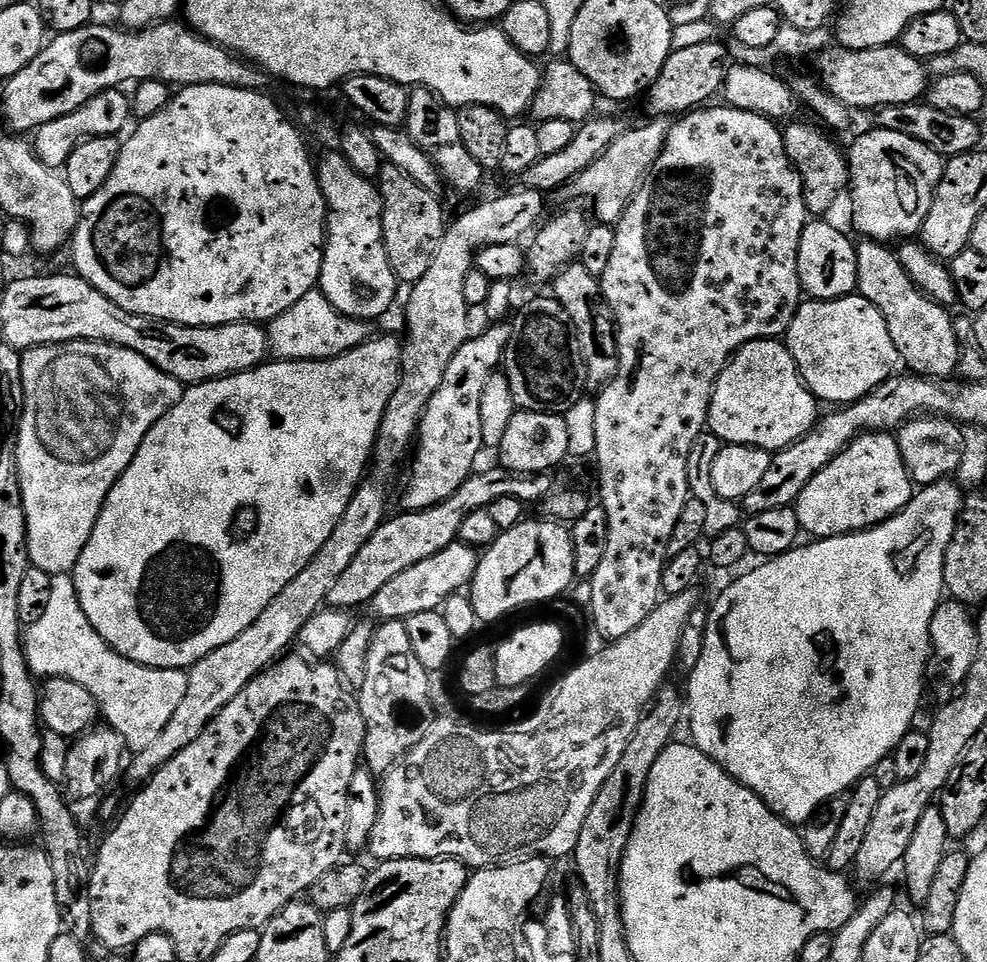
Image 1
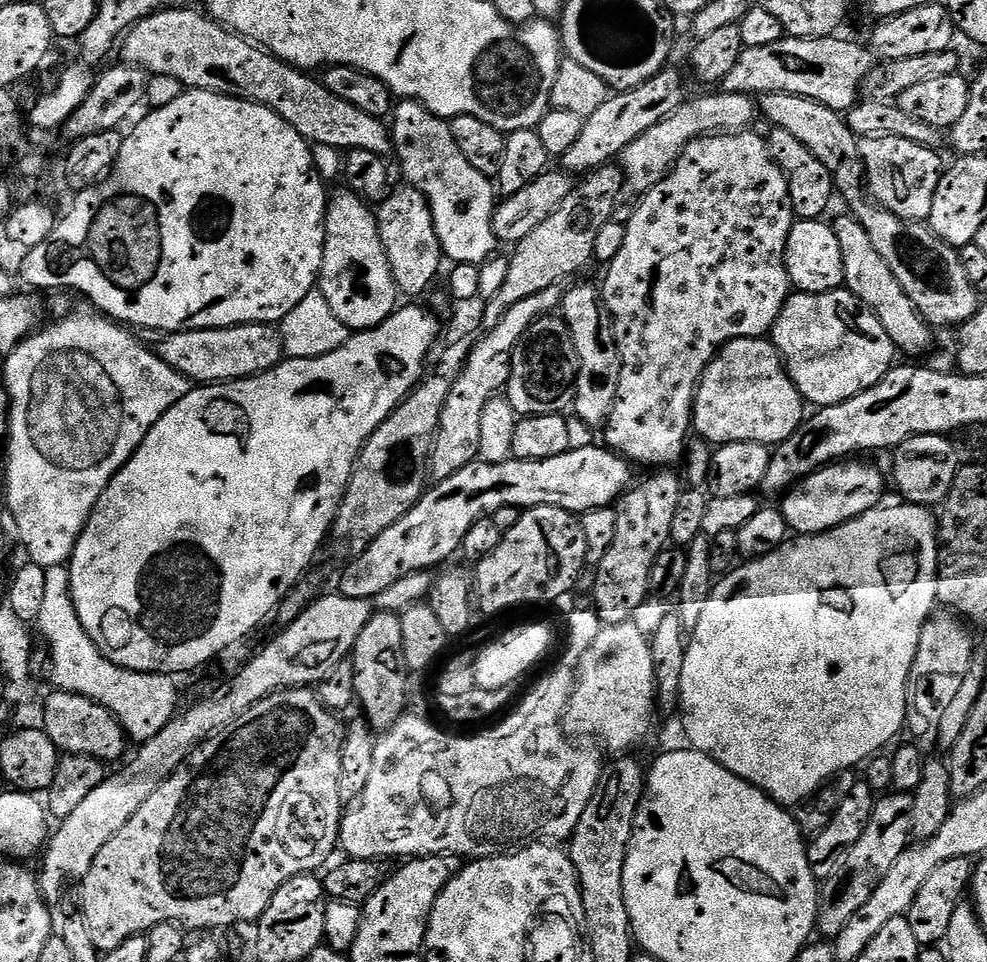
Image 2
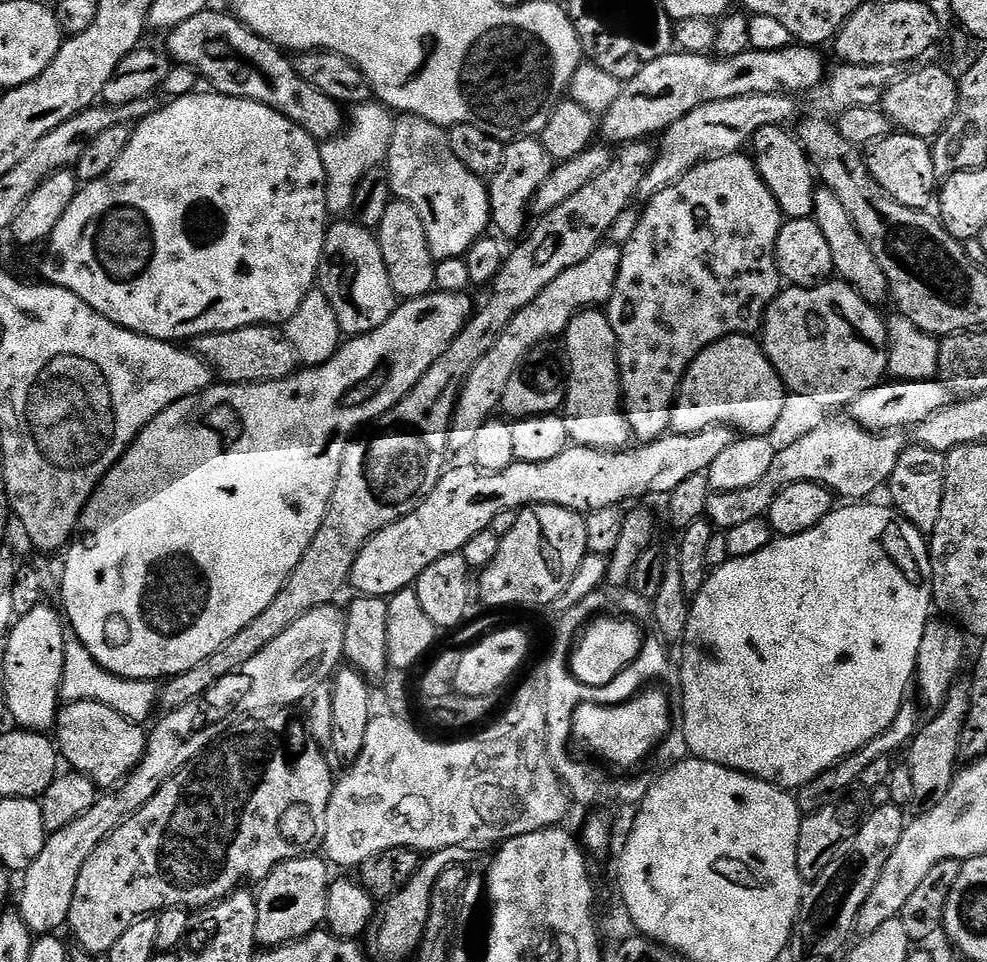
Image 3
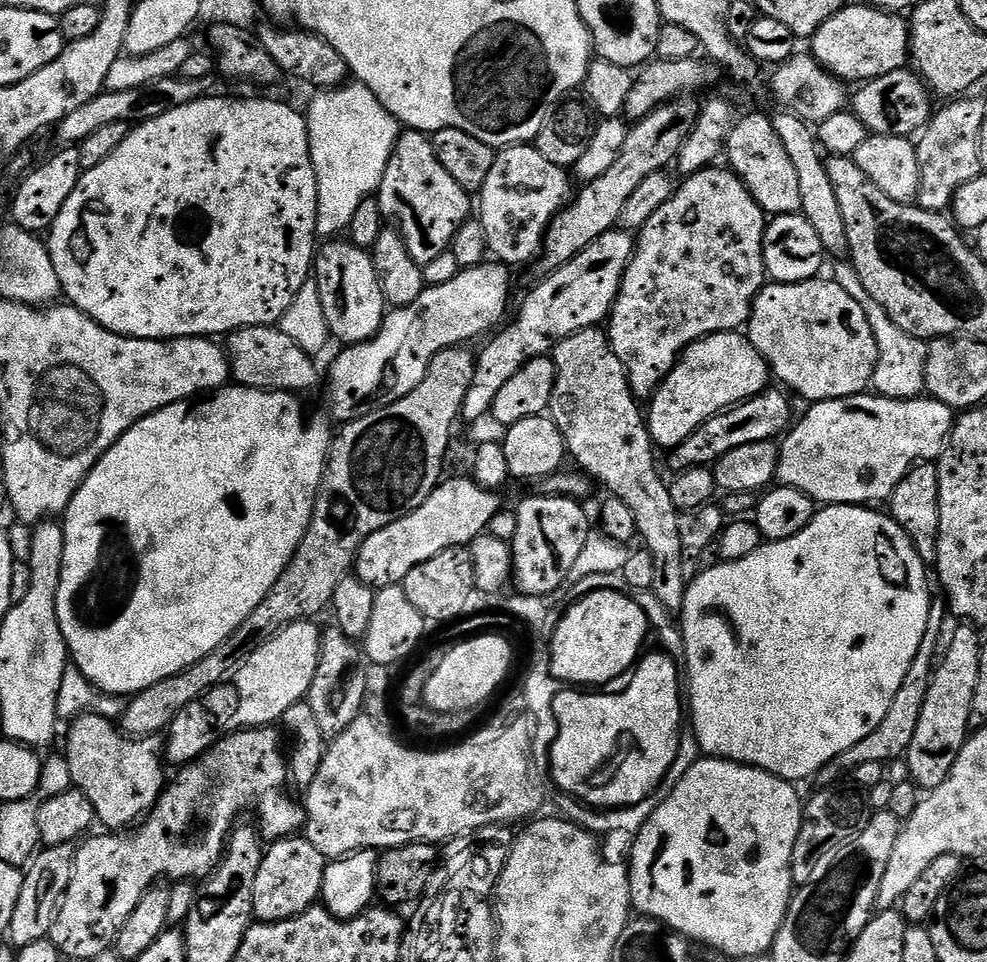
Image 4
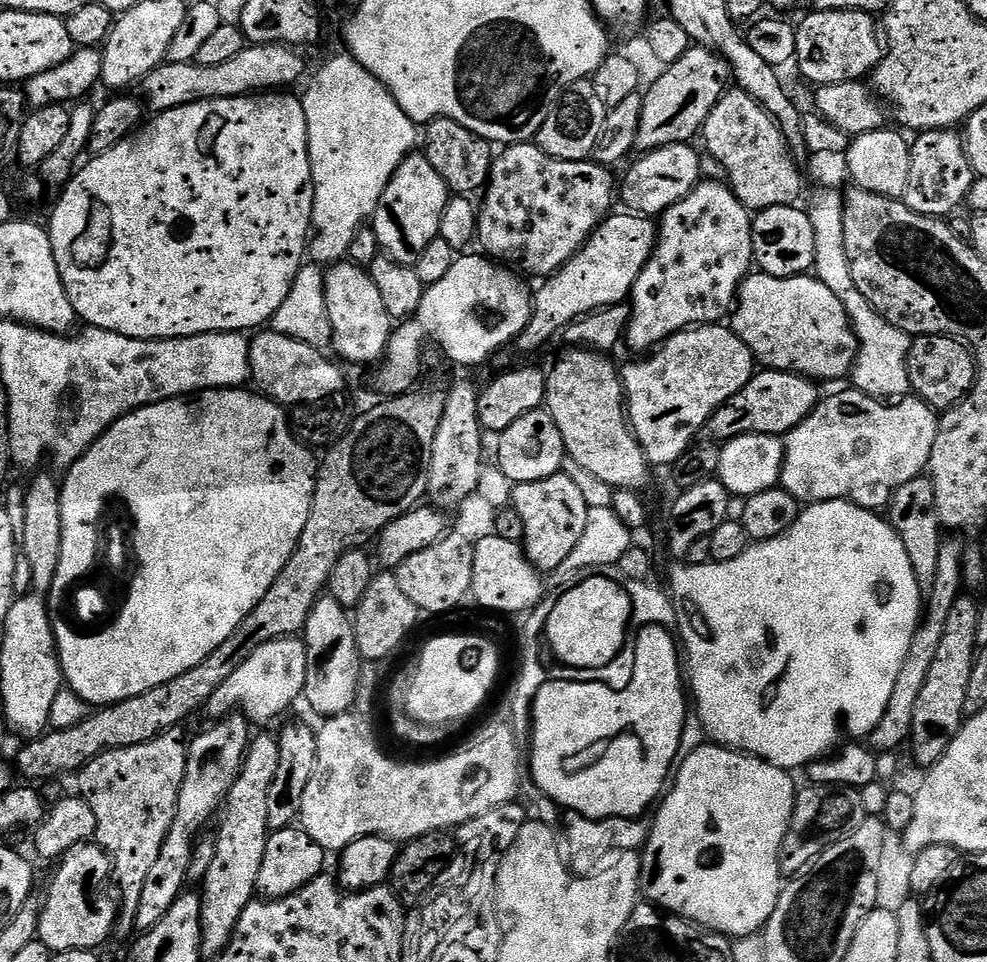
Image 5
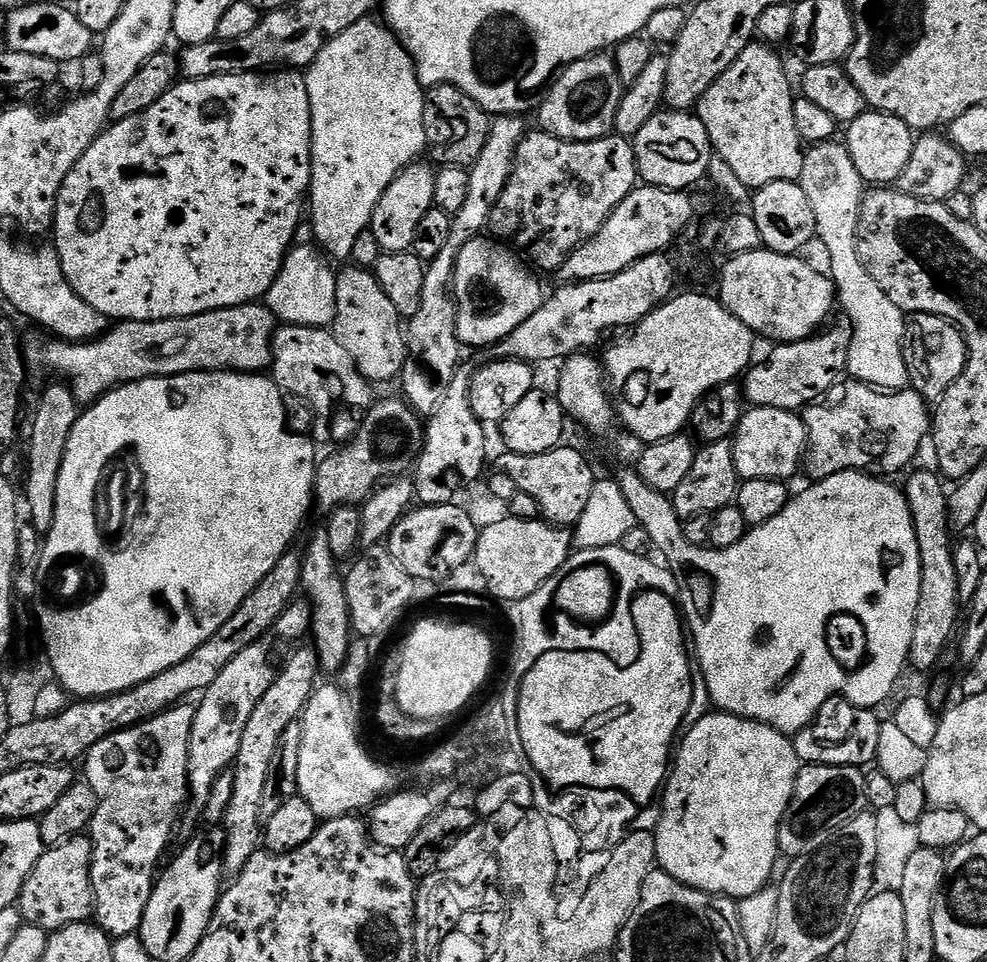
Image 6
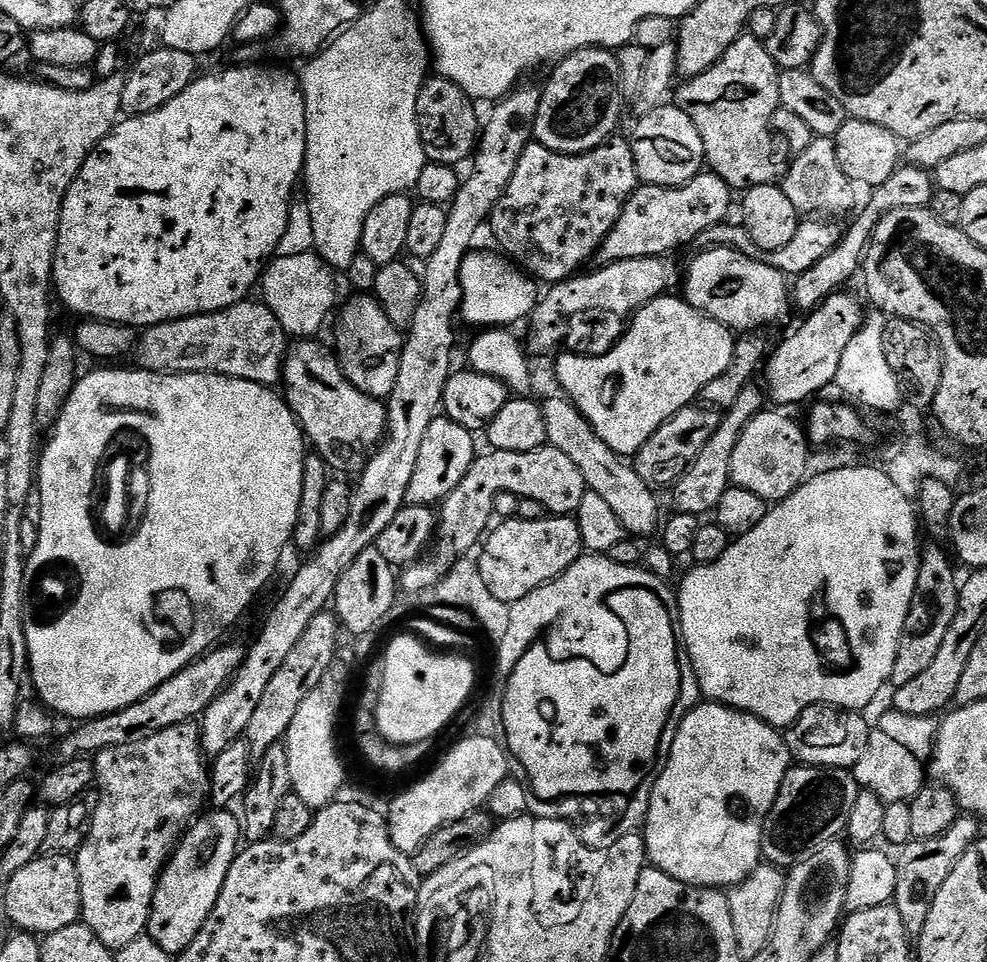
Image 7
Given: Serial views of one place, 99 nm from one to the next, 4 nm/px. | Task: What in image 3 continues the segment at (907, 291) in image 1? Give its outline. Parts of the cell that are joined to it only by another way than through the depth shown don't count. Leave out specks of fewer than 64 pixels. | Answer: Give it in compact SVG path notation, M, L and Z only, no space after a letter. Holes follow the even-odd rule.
M823 186L817 187L814 193L812 216L816 225L822 230L822 234L826 234L826 242L830 242L830 254L835 275L843 283L849 284L868 304L880 306L883 300L887 301L890 293L886 278L882 274L882 268L878 266L878 262L870 254L866 242L852 225L850 214L846 214L846 206L842 206L842 202L839 200L838 194L834 194L834 190Z

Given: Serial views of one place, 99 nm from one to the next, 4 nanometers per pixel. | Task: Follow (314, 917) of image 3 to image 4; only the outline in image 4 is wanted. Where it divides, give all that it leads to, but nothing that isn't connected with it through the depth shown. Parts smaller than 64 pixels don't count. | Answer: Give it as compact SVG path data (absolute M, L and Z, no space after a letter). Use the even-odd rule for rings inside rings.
M293 834L283 840L267 845L262 862L258 866L258 878L254 878L254 916L257 921L273 924L279 920L289 920L313 907L320 900L322 878L326 857L306 838Z

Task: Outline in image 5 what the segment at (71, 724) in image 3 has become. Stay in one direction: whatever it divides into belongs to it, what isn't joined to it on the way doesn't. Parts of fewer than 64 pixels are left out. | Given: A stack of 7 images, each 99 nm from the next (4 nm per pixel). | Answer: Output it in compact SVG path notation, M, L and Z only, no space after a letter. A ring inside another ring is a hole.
M177 726L160 733L145 744L104 752L78 773L79 795L83 796L90 810L94 810L94 818L98 818L95 843L108 853L108 859L112 861L114 884L116 880L120 887L118 924L121 929L136 928L142 882L146 882L146 874L150 874L154 861L162 850L162 842L174 822L178 794L188 761L184 730Z

